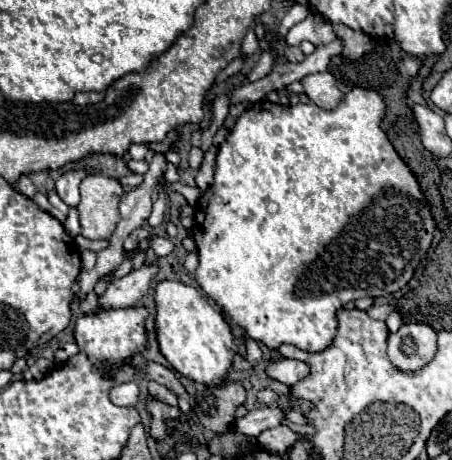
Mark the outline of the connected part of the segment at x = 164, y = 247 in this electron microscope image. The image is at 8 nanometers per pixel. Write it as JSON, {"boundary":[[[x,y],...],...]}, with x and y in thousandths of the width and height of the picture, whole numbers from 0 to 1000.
{"boundary":[[[338,517],[330,526],[330,539],[338,539],[347,557],[369,557],[383,548],[383,526],[374,517]]]}

